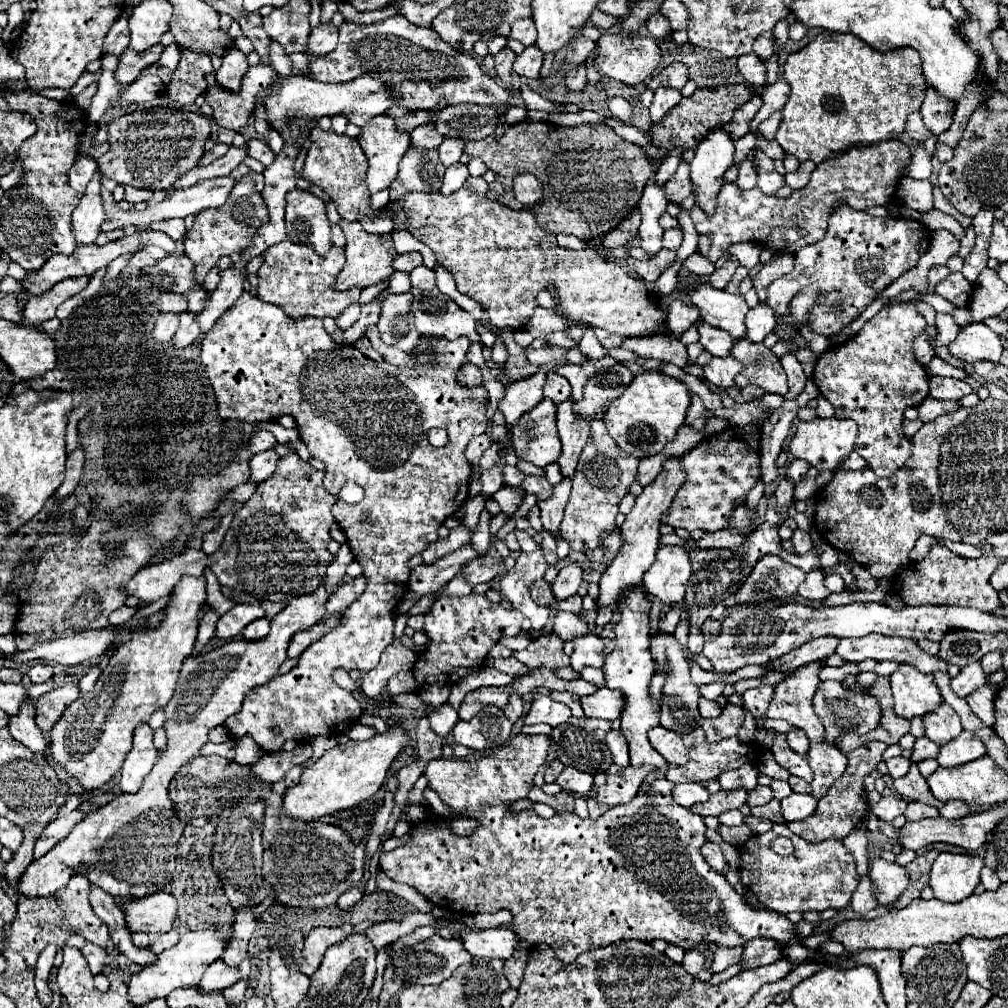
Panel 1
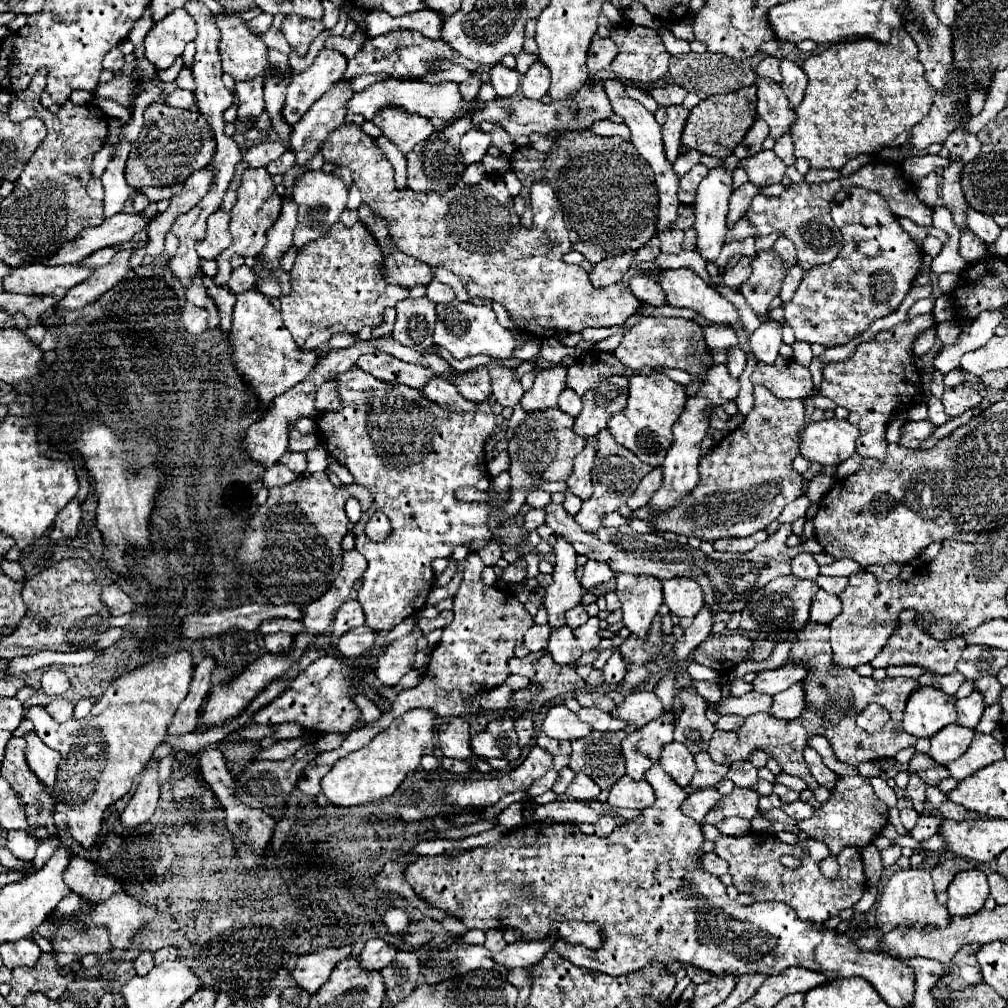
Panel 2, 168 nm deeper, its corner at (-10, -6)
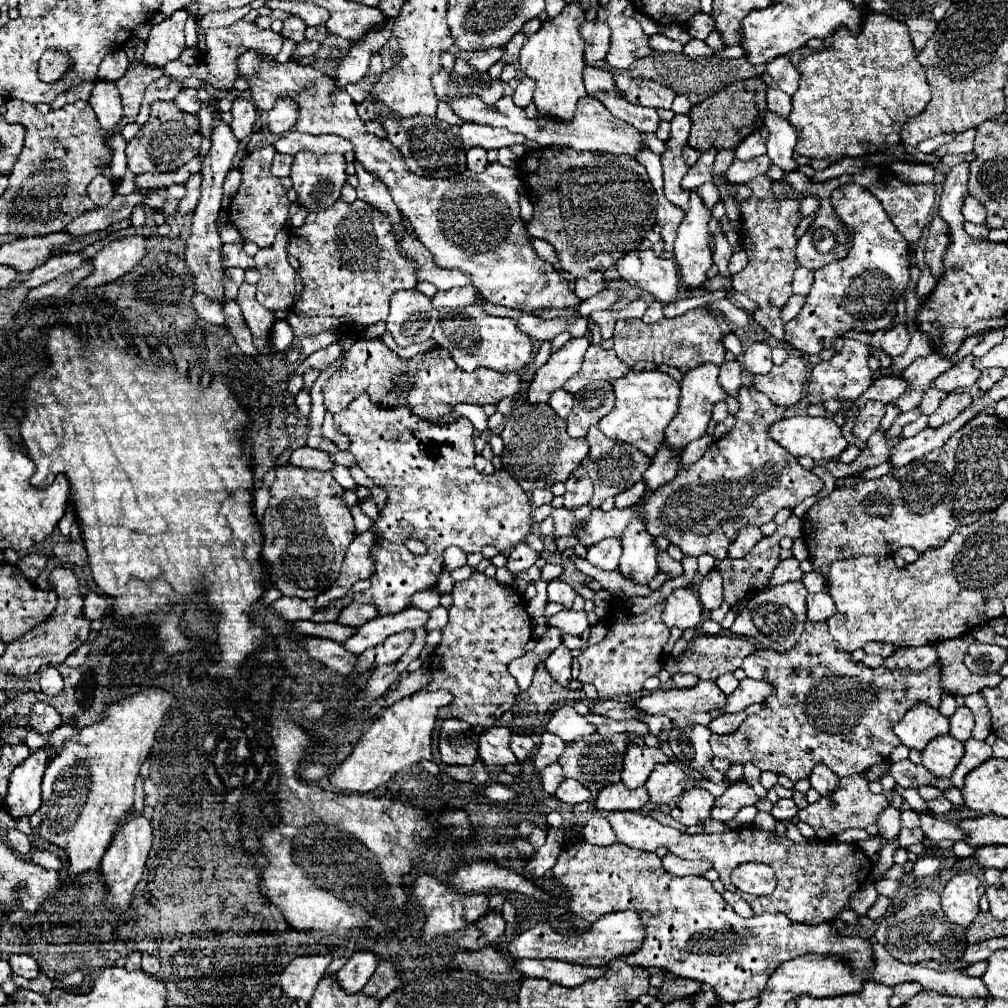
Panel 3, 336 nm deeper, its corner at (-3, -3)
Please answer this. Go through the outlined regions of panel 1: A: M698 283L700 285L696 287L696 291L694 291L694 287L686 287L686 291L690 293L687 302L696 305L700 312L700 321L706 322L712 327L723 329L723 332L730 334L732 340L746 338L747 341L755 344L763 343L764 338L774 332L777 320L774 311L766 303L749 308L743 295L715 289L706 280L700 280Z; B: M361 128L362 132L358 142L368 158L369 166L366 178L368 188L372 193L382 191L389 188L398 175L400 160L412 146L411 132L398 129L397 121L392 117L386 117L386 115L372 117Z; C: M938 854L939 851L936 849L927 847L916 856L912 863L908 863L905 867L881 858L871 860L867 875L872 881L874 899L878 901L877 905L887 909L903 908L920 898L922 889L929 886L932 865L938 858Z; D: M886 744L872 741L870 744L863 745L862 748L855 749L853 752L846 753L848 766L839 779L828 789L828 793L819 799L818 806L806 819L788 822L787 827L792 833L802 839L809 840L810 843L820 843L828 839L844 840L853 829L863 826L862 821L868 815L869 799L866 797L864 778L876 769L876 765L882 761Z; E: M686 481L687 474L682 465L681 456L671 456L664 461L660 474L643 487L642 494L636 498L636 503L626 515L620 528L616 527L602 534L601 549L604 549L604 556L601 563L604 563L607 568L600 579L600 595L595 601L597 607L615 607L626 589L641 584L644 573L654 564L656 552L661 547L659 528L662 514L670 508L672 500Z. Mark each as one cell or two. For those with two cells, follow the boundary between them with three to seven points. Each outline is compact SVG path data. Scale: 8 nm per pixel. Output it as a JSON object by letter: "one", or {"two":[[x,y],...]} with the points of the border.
{"A":{"two":[[749,308],[744,318],[745,337]]},"B":"one","C":{"two":[[904,868],[909,873],[908,886],[900,895],[894,907]]},"D":"one","E":{"two":[[620,528],[622,545],[609,566]]}}

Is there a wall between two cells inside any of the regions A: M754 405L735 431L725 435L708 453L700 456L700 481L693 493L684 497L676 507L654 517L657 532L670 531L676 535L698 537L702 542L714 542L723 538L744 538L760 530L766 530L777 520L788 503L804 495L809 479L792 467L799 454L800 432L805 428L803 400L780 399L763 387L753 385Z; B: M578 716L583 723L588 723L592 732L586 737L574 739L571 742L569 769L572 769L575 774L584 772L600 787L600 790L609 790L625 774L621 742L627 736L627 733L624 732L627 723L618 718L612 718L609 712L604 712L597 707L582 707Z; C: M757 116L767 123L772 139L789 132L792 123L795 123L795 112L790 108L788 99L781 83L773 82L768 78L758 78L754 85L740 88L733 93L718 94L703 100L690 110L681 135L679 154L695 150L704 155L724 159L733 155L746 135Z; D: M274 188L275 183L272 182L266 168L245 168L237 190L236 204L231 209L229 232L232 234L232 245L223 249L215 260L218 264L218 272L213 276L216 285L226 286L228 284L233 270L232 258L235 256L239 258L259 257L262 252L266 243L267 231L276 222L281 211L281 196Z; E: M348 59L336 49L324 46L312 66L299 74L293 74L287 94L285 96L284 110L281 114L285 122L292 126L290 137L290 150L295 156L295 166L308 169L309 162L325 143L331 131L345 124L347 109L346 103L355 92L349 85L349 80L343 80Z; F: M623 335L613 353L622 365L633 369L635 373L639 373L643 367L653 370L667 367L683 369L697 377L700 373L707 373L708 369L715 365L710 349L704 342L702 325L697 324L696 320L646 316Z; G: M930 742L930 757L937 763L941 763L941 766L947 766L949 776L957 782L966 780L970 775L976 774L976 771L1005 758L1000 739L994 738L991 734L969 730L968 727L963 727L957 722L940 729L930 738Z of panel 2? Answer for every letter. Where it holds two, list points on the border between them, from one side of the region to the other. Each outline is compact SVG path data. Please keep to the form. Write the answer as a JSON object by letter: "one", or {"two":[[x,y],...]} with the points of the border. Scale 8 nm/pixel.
{"A":"one","B":{"two":[[592,730],[608,730],[623,730]]},"C":{"two":[[755,84],[756,100],[757,115]]},"D":"one","E":{"two":[[342,80],[335,83],[322,94],[293,126]]},"F":"one","G":{"two":[[975,732],[965,752],[949,761],[947,765]]}}

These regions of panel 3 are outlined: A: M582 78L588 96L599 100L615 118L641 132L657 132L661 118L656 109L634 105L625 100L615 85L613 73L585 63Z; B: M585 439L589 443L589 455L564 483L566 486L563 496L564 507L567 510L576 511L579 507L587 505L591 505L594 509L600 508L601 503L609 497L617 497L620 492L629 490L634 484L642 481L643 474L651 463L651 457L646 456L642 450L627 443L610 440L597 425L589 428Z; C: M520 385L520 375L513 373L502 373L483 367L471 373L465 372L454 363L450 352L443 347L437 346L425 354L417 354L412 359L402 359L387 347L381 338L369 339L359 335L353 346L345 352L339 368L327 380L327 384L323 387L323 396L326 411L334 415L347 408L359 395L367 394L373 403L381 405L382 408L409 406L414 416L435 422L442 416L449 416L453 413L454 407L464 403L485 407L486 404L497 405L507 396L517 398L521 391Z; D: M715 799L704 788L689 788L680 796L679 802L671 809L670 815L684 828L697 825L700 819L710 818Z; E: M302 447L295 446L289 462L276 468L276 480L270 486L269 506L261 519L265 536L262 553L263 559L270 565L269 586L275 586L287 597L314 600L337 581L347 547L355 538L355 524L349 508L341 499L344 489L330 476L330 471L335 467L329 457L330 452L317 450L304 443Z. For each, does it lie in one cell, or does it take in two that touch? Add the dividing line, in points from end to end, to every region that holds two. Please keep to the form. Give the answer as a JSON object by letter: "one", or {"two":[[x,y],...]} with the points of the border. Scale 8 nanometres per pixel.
{"A":{"two":[[588,94],[599,90],[620,94]]},"B":{"two":[[583,464],[593,487],[593,493],[589,501],[590,504]]},"C":"one","D":"one","E":{"two":[[288,462],[301,467],[316,468],[329,472]]}}

